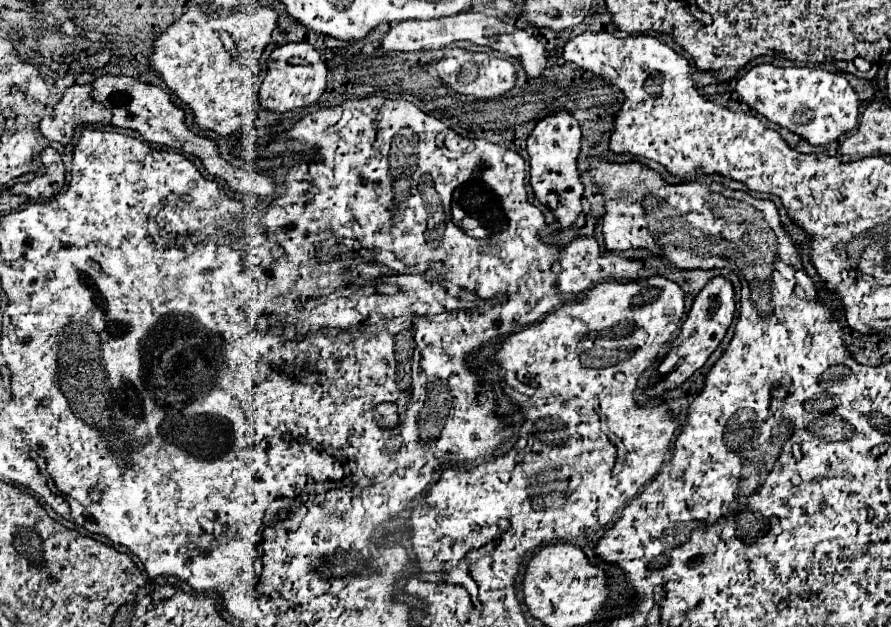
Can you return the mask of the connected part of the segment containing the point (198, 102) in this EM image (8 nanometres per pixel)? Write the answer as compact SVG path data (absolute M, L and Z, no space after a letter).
M194 6L190 8L190 14L184 14L178 22L168 26L166 32L160 34L160 38L156 38L154 52L150 54L150 72L158 74L168 84L168 88L174 90L184 104L188 104L194 114L194 124L200 130L212 130L220 136L240 136L241 119L248 118L242 116L254 112L259 104L259 88L262 83L260 72L267 72L266 65L260 64L267 63L267 59L260 59L260 56L270 42L272 30L276 28L276 18L276 10L266 6L246 12L228 10L222 12L222 16L218 12L202 12L200 6Z

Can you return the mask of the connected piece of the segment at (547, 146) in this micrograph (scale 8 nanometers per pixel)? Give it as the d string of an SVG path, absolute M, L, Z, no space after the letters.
M568 110L548 114L540 120L534 132L528 138L528 156L530 156L530 186L540 202L546 202L546 196L554 192L558 196L558 208L554 210L556 220L560 222L558 230L572 228L578 216L582 214L582 192L584 184L580 180L580 170L576 166L580 154L580 126Z

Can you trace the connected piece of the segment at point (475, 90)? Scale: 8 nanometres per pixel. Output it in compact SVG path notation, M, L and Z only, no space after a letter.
M450 48L446 56L436 64L438 76L458 94L470 94L476 98L502 96L516 84L516 72L512 62L492 56L490 52L466 52L462 48Z

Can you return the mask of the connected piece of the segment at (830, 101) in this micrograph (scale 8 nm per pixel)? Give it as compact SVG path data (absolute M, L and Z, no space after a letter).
M758 64L736 82L736 92L764 118L802 136L812 146L824 146L858 126L858 94L839 72L806 66L778 68L772 64Z

